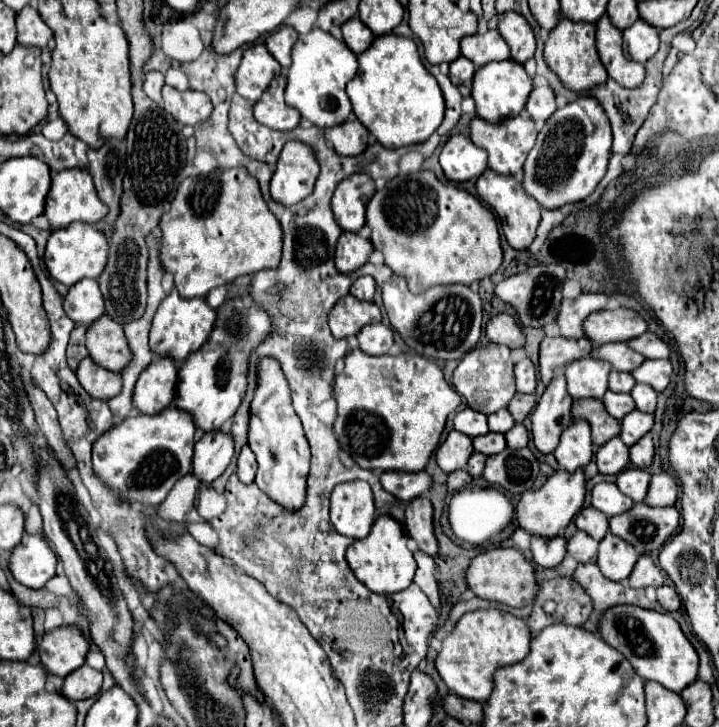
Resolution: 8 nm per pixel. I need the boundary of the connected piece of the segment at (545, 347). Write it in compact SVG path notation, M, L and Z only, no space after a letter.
M545 338L541 342L539 350L539 374L543 384L547 386L551 378L555 376L555 370L567 366L569 362L575 362L579 358L585 358L593 350L593 344L587 338Z

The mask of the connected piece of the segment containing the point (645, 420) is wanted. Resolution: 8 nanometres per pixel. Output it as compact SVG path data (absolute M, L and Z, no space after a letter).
M639 410L629 412L625 418L621 418L621 434L625 446L633 446L641 436L645 436L653 426L653 414L643 414Z

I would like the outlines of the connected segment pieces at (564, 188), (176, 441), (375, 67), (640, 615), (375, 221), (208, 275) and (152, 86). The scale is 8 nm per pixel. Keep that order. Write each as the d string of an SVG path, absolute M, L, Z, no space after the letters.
M579 96L567 106L555 110L539 130L537 142L525 160L525 190L543 206L557 208L569 202L581 202L593 194L607 172L611 156L611 122L593 96Z
M169 406L159 414L133 414L113 426L93 444L93 470L127 504L131 500L159 506L173 484L191 472L195 424L187 410Z
M385 34L359 54L359 74L347 84L347 94L359 122L385 146L401 148L427 140L441 124L445 102L435 76L423 66L411 38Z
M613 606L599 616L601 638L619 650L635 668L643 680L653 680L671 692L681 692L685 686L697 680L699 658L691 642L681 632L677 620L669 614L651 612L639 606Z
M421 170L407 176L393 178L379 190L367 206L367 226L371 228L371 242L385 258L385 264L407 278L411 292L423 292L437 284L465 284L475 286L481 278L491 276L503 262L499 244L499 230L493 212L467 190L455 184L443 184L435 172Z
M245 168L213 170L203 178L185 178L177 190L171 210L163 214L159 228L163 230L161 264L165 270L173 272L175 288L181 298L203 298L209 290L221 284L233 282L245 274L255 274L263 268L275 268L281 260L283 228L263 200L259 182Z
M151 70L151 72L145 74L143 90L145 90L145 94L147 94L153 102L161 104L161 88L163 88L163 84L165 84L165 76L163 76L161 72L157 72L157 70Z

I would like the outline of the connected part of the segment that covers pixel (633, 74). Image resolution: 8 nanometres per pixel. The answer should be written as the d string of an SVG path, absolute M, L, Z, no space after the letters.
M609 14L597 22L597 50L607 68L609 76L625 88L641 86L645 78L645 66L641 62L629 60L623 54L623 32L613 26Z

